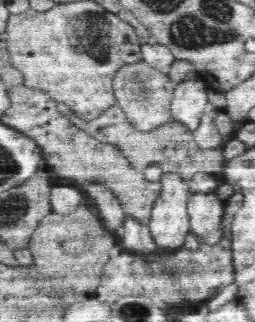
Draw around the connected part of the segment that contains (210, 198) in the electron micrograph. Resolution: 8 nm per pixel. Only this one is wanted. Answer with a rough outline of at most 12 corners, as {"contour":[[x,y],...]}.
{"contour":[[216,193],[188,198],[190,232],[214,245],[222,236]]}

